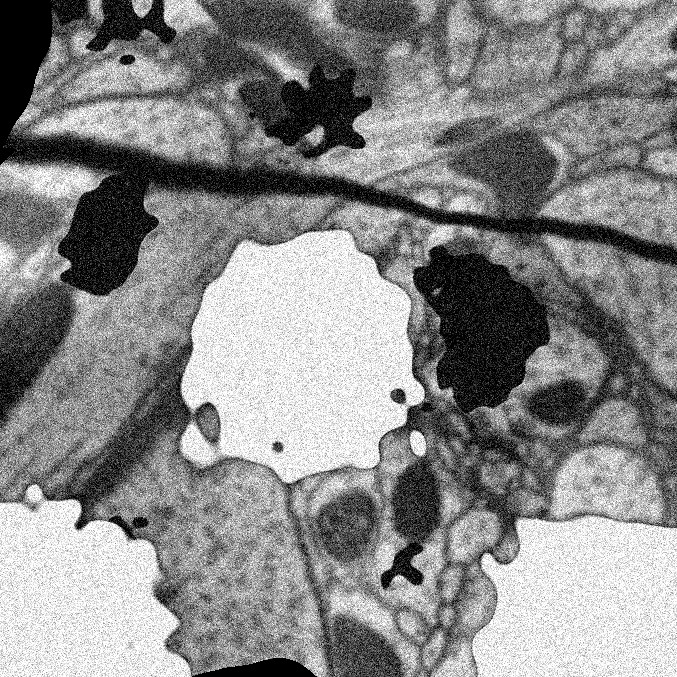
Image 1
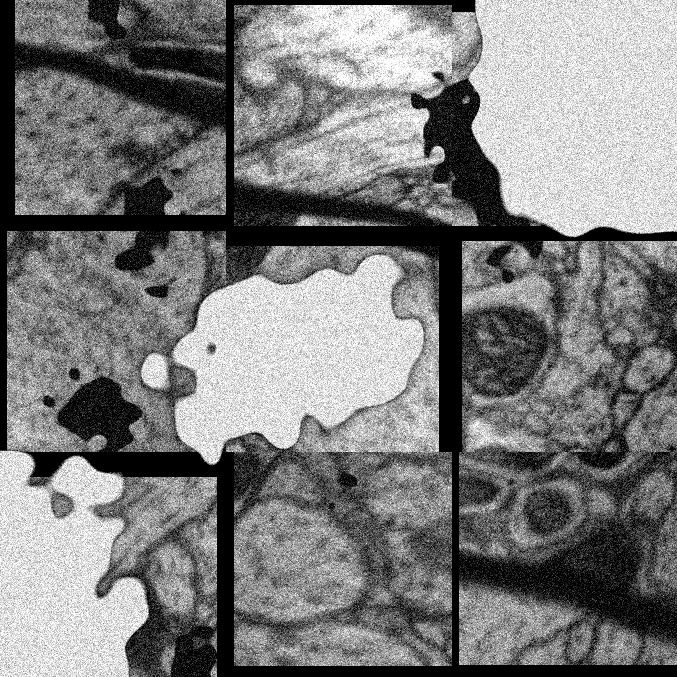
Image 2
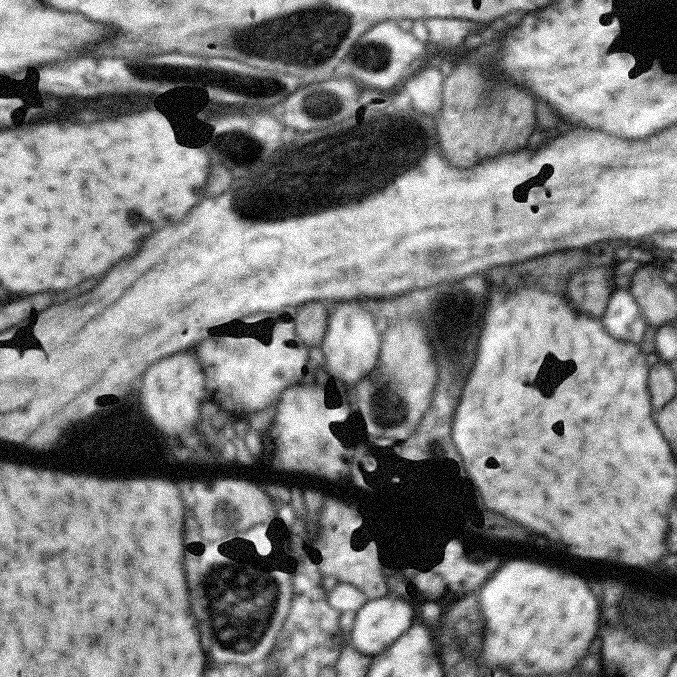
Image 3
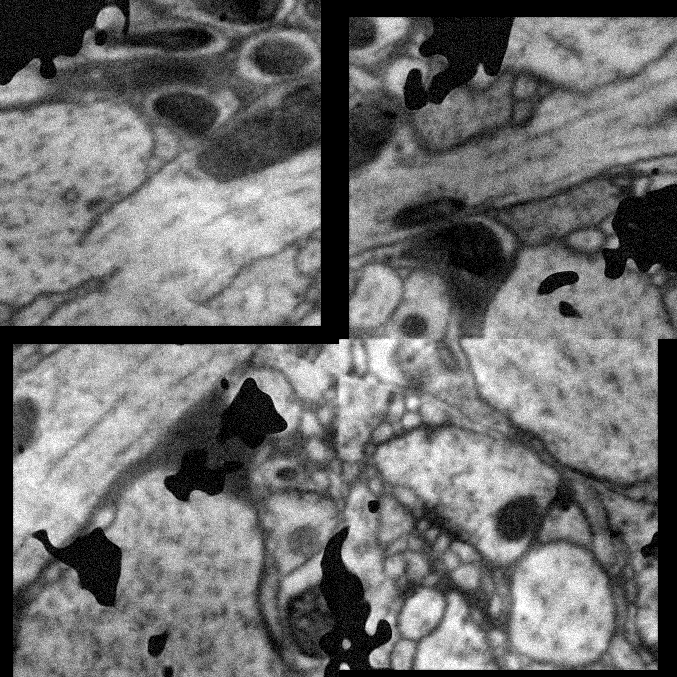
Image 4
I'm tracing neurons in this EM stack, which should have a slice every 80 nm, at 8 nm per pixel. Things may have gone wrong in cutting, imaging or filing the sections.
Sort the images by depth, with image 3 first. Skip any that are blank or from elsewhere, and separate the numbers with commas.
3, 2, 4, 1

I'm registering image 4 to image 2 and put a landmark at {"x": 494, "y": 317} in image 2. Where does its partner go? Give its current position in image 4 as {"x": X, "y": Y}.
{"x": 312, "y": 586}

